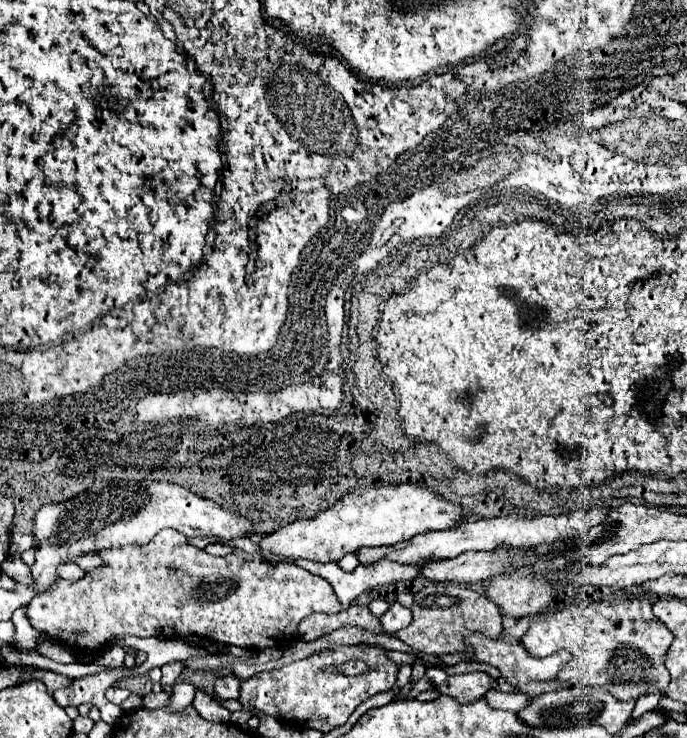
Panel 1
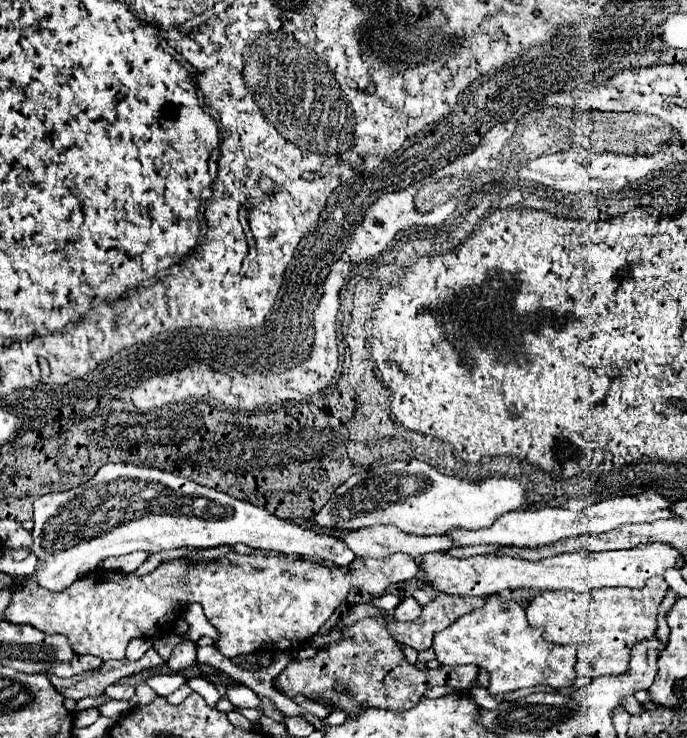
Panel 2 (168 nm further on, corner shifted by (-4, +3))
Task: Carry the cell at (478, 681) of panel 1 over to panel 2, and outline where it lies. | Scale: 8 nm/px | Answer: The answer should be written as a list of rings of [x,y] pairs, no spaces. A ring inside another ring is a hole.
[[[379,617],[357,621],[355,625],[343,629],[343,641],[331,643],[311,659],[305,661],[291,661],[283,673],[277,677],[277,687],[293,697],[311,693],[319,693],[325,697],[339,697],[343,701],[343,709],[347,713],[355,711],[359,705],[367,707],[383,707],[393,711],[403,711],[413,707],[423,693],[431,685],[447,685],[457,691],[469,691],[475,687],[475,679],[479,669],[475,665],[461,665],[461,667],[439,667],[439,669],[425,669],[419,671],[405,661],[403,651],[395,643],[395,639],[387,633],[383,621]],[[343,693],[351,693],[351,697],[343,697]]]

